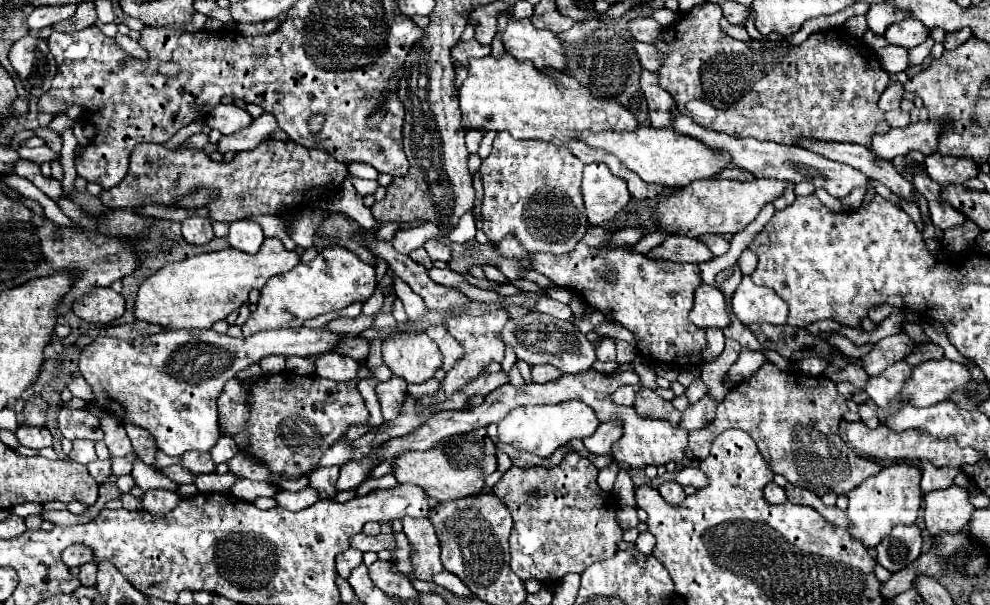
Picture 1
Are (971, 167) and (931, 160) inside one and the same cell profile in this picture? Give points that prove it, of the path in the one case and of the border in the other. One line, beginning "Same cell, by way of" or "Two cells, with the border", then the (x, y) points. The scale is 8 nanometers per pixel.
Same cell, by way of (957, 177)

